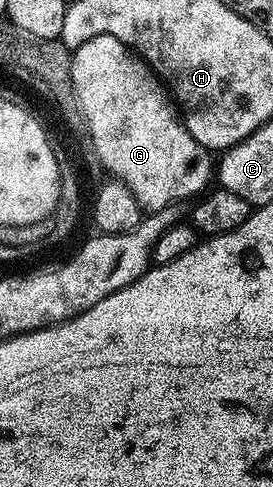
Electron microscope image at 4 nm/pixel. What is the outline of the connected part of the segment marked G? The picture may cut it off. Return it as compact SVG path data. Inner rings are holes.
M97 35L92 37L92 41L84 41L84 45L73 48L70 62L76 67L75 83L78 83L82 104L90 116L94 140L98 148L103 150L106 164L122 175L124 183L132 189L142 208L150 213L163 211L165 207L178 205L181 199L193 200L201 196L211 186L209 185L212 183L211 152L199 145L192 137L192 133L188 133L169 90L150 70L145 59L138 58L116 37Z

